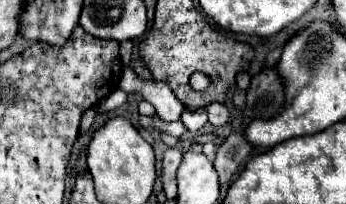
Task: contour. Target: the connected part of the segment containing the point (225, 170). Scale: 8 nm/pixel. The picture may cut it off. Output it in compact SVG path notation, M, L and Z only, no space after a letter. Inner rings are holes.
M231 133L223 141L213 161L215 169L219 171L221 183L229 183L233 179L233 175L239 171L239 165L245 161L245 157L253 153L253 149L255 147L245 139L243 133Z

